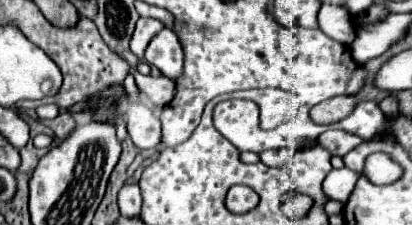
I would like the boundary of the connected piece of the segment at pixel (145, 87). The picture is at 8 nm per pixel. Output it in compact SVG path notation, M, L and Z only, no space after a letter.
M134 67L130 69L132 77L136 79L136 85L140 87L140 91L148 97L148 101L154 105L154 107L166 107L174 93L176 93L176 87L170 79L152 79L152 77L144 77L140 75Z

